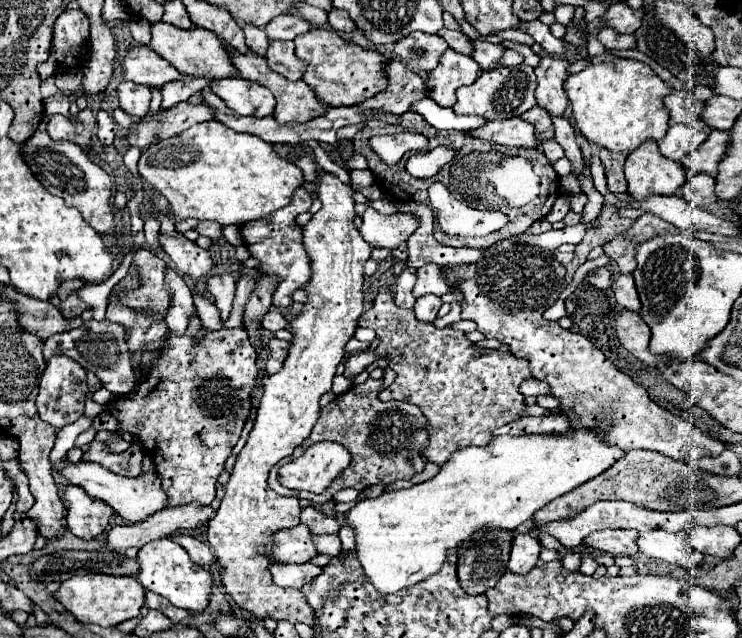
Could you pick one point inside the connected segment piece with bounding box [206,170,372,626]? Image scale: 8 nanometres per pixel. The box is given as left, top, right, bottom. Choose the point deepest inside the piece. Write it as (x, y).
(251, 511)

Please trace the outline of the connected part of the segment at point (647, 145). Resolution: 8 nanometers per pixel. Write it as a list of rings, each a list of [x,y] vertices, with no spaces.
[[[646,140],[628,154],[624,174],[634,200],[650,194],[674,194],[686,180],[686,168],[680,162],[668,160],[658,150],[656,140]]]

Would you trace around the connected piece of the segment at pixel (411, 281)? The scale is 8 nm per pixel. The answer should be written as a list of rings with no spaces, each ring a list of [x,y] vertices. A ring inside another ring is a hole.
[[[404,268],[400,276],[396,278],[394,286],[394,300],[402,308],[412,308],[414,306],[414,294],[412,288],[416,284],[416,270],[414,268]]]

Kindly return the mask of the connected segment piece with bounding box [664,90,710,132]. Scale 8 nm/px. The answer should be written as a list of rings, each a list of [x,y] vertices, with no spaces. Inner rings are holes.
[[[672,90],[668,96],[664,96],[664,106],[670,112],[670,118],[674,122],[684,122],[688,126],[694,126],[698,130],[706,130],[710,132],[710,128],[700,122],[700,114],[702,114],[702,100],[696,100],[690,92],[686,90]]]

